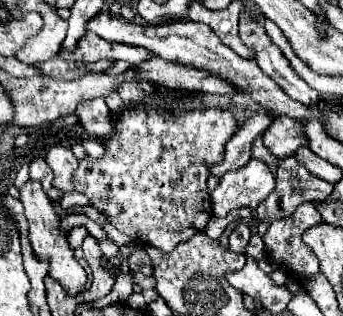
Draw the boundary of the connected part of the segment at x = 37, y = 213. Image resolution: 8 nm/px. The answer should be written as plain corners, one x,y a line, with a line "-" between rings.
27,180
21,188
19,188
19,200
25,208
25,218
29,222
29,242
33,246
33,252
39,258
47,258
51,268
49,268
49,276
53,276
71,296
81,294
85,290
85,282
87,282
87,274
81,268
81,264
73,258
73,250
67,248
67,240
65,234
59,232
59,216
55,214
51,200
47,198
47,194
43,192
41,184
37,184
37,180

